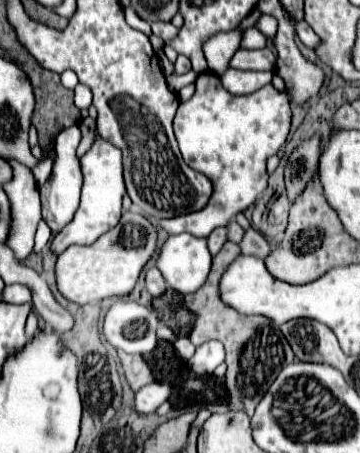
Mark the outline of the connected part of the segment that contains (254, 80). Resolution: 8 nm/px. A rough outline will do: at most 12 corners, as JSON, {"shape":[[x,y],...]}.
{"shape":[[228,69],[220,75],[226,91],[252,93],[272,81],[270,71]]}

